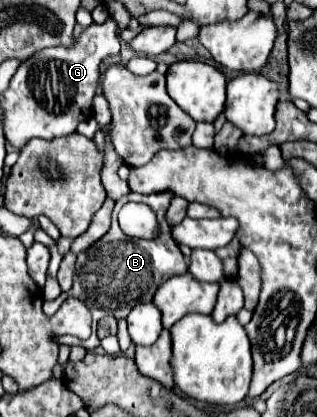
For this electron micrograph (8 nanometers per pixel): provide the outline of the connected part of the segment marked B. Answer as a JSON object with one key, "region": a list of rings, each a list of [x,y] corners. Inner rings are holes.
{"region":[[[165,191],[163,195],[129,193],[121,199],[117,199],[115,211],[113,211],[113,225],[111,225],[109,233],[105,233],[99,241],[95,241],[87,251],[81,251],[77,255],[71,291],[61,293],[55,301],[43,303],[43,313],[47,317],[51,317],[67,297],[77,297],[83,303],[91,303],[91,315],[93,315],[95,325],[105,315],[113,315],[115,319],[125,319],[129,315],[131,307],[135,307],[137,303],[151,303],[159,285],[163,285],[169,277],[187,273],[187,263],[183,259],[183,253],[179,251],[177,243],[173,241],[173,237],[169,233],[169,225],[165,221],[165,211],[173,197],[175,195],[171,195],[171,191]],[[127,201],[147,203],[155,211],[157,223],[159,223],[159,235],[155,239],[129,239],[119,229],[117,213]]]}

